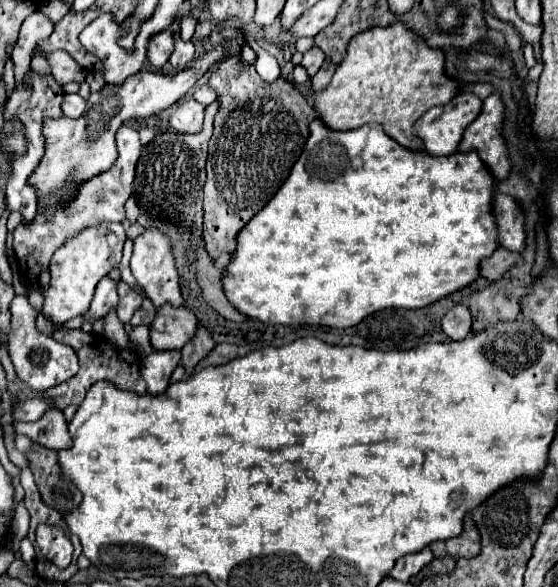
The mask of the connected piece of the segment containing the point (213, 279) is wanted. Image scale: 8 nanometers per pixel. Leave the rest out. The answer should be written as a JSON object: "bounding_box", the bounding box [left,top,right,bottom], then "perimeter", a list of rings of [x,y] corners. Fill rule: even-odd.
{"bounding_box":[197,245,249,321],"perimeter":[[[199,245],[199,253],[197,253],[197,281],[201,285],[203,297],[205,301],[225,319],[229,321],[247,321],[249,317],[245,317],[243,313],[239,313],[225,297],[223,291],[223,269],[229,263],[229,255],[221,255],[215,261],[207,255],[207,251],[203,249],[203,245]]]}

